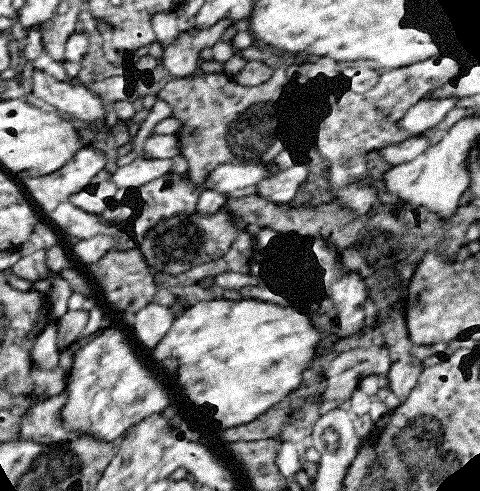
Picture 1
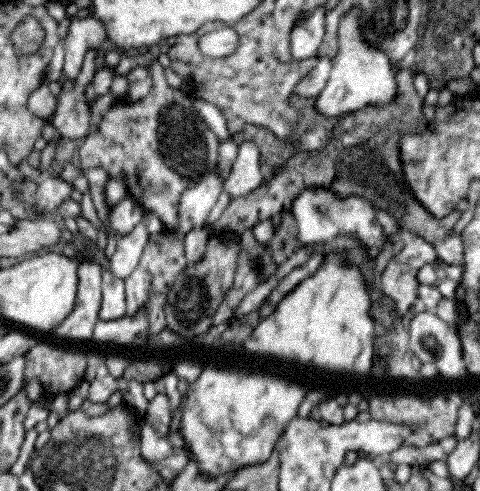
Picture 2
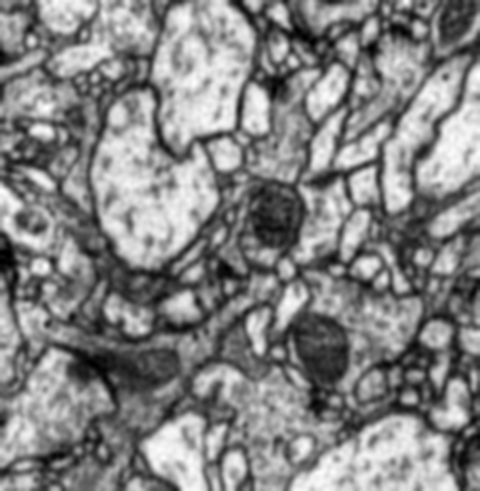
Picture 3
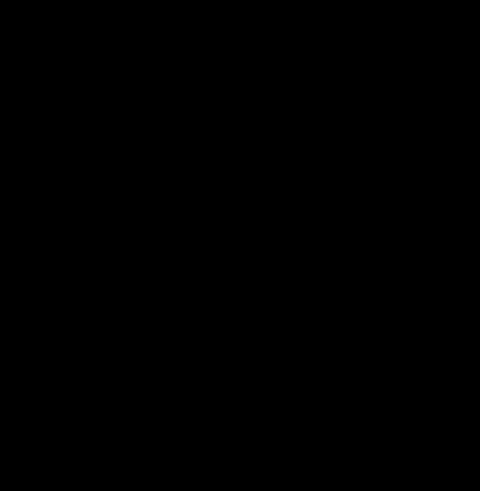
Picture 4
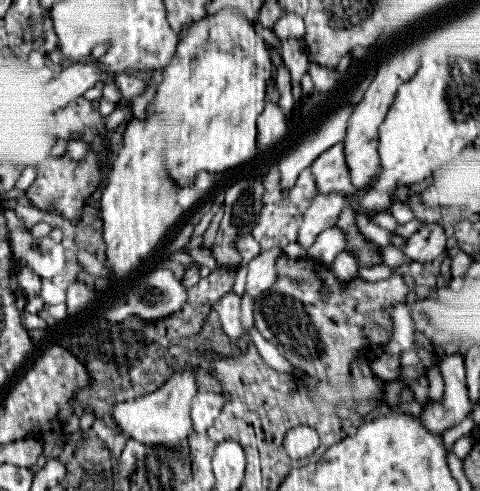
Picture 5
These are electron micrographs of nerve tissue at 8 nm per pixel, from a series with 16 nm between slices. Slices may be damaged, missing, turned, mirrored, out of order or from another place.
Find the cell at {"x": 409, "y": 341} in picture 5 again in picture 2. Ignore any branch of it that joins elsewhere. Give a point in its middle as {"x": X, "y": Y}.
{"x": 96, "y": 109}

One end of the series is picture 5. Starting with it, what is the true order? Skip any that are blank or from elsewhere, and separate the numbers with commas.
5, 2, 1, 3

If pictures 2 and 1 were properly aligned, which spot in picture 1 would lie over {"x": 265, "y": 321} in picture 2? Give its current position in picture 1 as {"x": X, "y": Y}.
{"x": 225, "y": 301}

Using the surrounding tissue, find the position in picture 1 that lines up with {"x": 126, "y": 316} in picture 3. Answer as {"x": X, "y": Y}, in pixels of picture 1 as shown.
{"x": 350, "y": 306}

